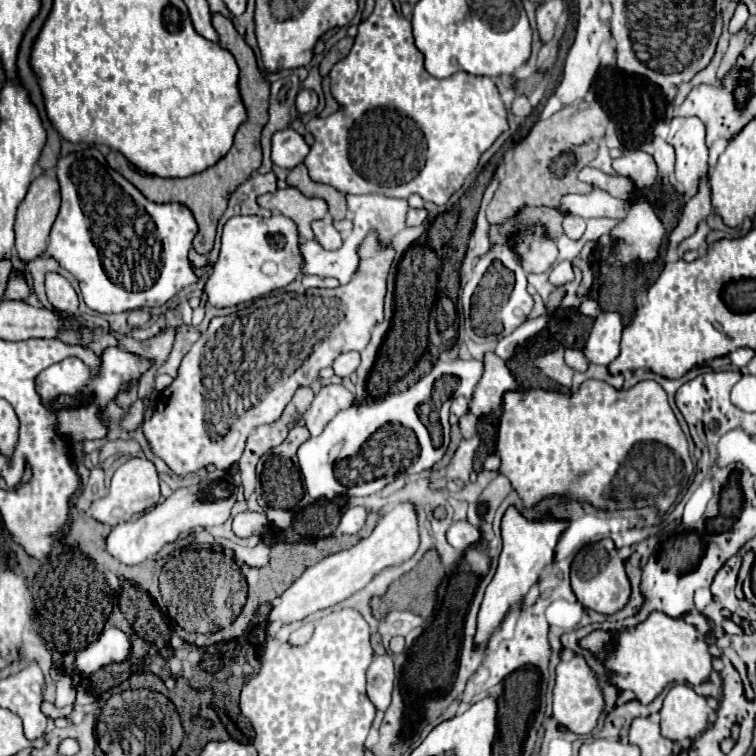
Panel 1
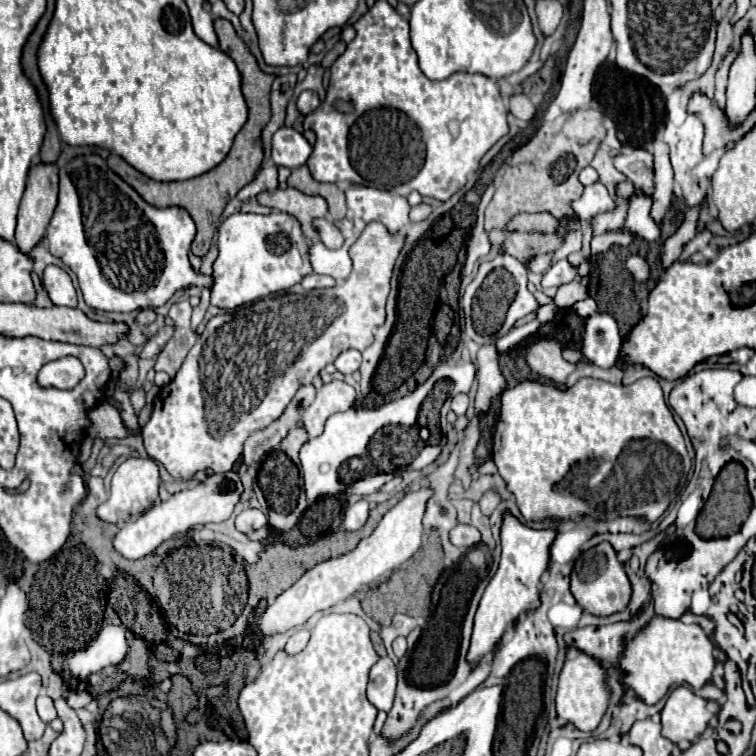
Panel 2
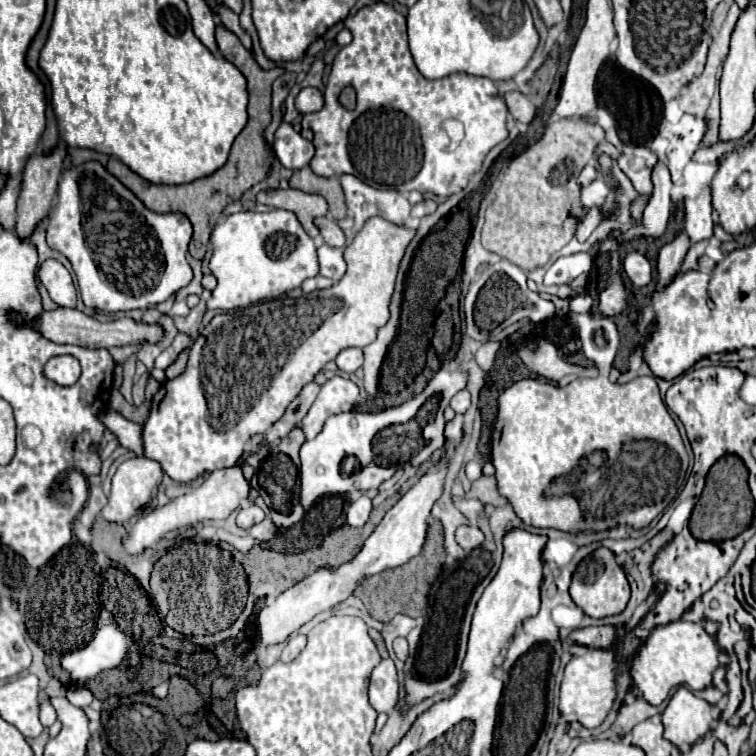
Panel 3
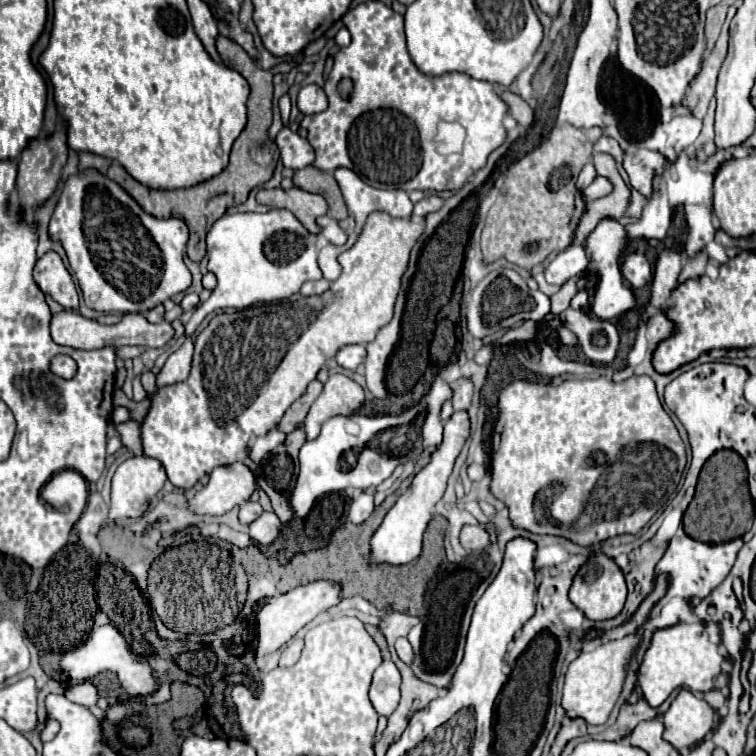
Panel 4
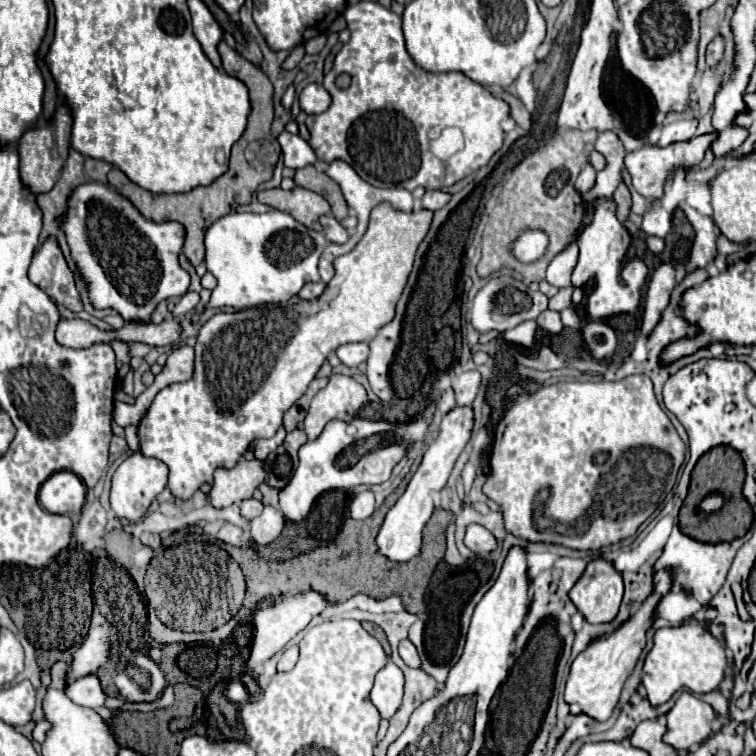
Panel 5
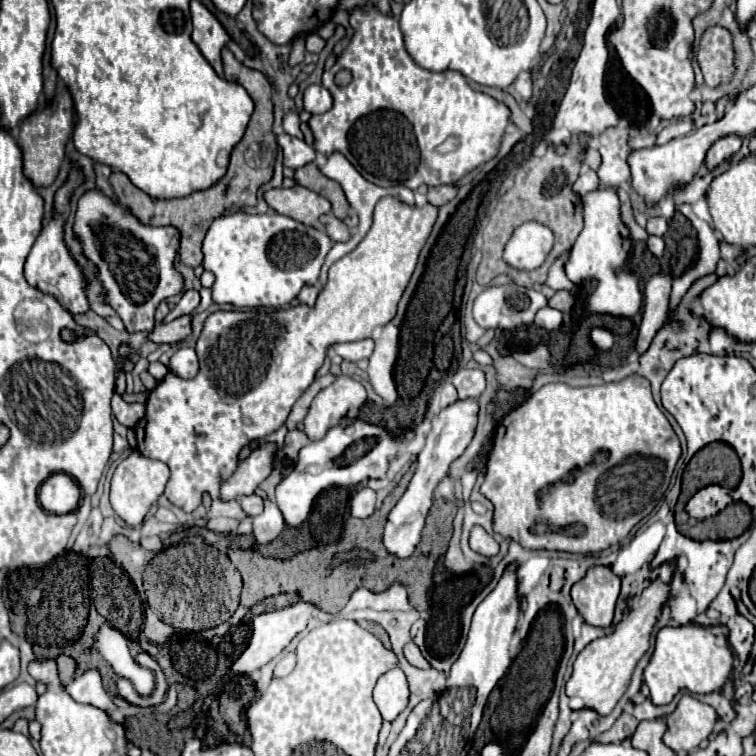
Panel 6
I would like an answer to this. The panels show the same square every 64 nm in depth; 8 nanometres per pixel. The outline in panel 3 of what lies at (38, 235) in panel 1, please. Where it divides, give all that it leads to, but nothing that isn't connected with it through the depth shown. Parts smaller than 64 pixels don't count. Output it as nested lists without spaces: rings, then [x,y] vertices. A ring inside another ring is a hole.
[[[58,144],[58,148],[50,154],[50,156],[42,156],[36,154],[26,162],[24,168],[24,176],[22,176],[22,190],[20,190],[20,198],[18,198],[18,220],[16,220],[16,234],[20,236],[20,240],[28,240],[34,230],[38,228],[38,224],[48,216],[50,208],[52,208],[52,200],[56,196],[56,188],[58,188],[58,180],[62,174],[62,144]]]

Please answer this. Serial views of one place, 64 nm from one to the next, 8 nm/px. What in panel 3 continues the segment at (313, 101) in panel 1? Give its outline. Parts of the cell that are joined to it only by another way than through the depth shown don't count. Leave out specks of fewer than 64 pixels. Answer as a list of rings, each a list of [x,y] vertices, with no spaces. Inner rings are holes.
[[[302,88],[298,94],[298,112],[300,114],[310,114],[316,112],[324,106],[324,96],[318,88]]]

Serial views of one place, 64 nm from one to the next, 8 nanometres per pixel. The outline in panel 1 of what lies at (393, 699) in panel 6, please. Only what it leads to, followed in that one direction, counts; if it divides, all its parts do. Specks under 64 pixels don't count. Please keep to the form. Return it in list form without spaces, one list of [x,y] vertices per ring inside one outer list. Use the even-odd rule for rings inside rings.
[[[374,656],[372,664],[366,672],[368,678],[368,698],[378,710],[386,710],[390,706],[390,694],[394,684],[394,664],[390,656]]]

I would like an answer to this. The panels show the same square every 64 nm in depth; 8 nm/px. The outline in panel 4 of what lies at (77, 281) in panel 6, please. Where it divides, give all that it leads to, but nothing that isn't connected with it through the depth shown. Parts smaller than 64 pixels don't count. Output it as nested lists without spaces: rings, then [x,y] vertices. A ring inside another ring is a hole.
[[[48,252],[36,262],[34,280],[40,290],[50,294],[52,300],[56,300],[62,308],[78,310],[78,294],[74,280],[56,252]]]

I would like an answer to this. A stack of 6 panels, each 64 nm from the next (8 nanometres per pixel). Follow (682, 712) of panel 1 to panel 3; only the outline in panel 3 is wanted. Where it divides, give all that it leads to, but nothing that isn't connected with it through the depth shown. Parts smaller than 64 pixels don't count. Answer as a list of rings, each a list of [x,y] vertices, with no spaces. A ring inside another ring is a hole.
[[[684,686],[672,694],[666,710],[662,712],[664,738],[674,746],[694,744],[710,730],[710,722],[712,706]]]

